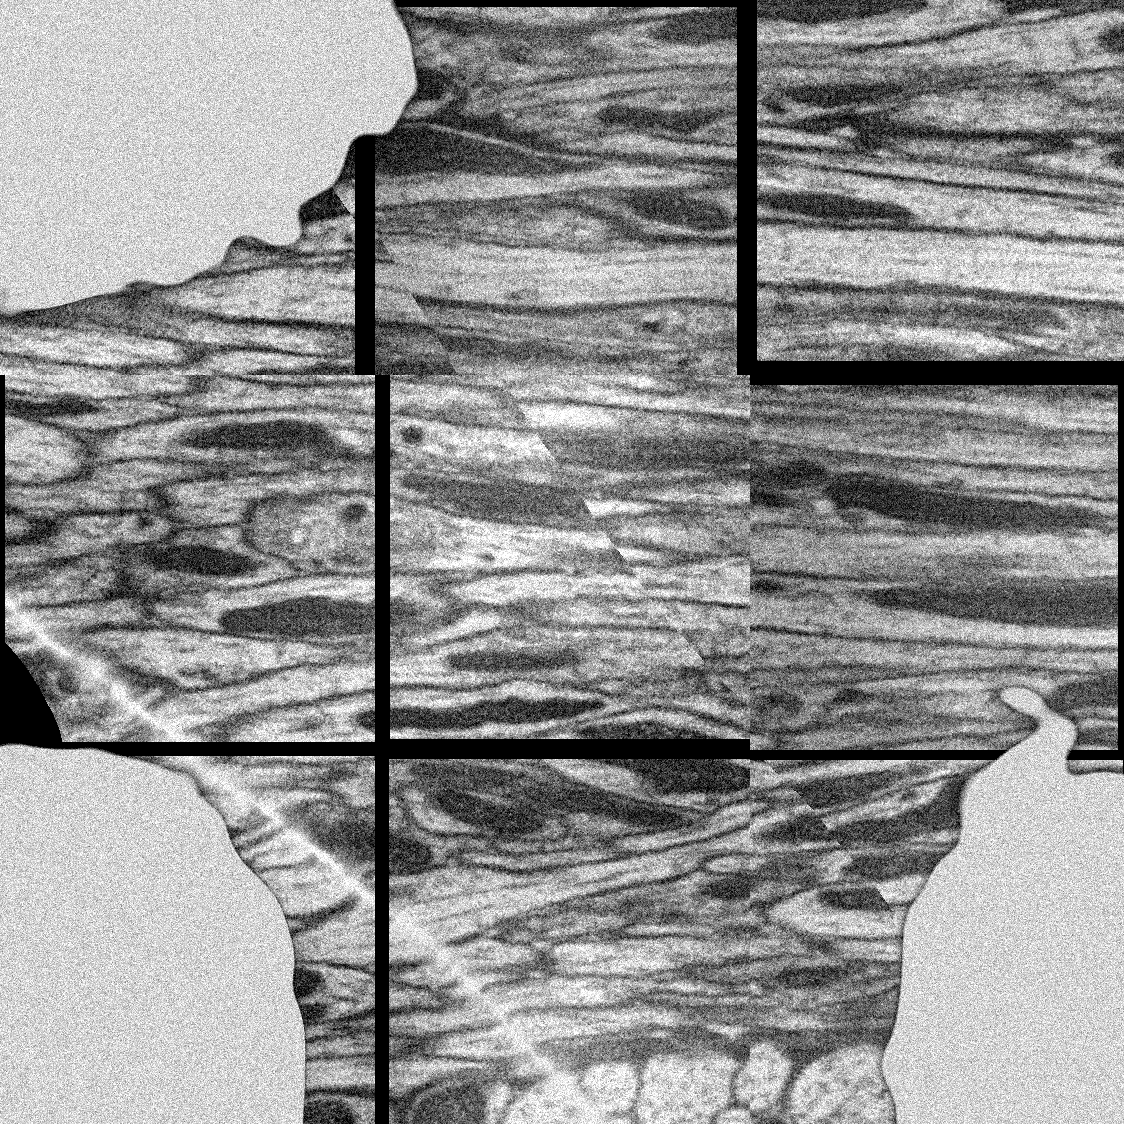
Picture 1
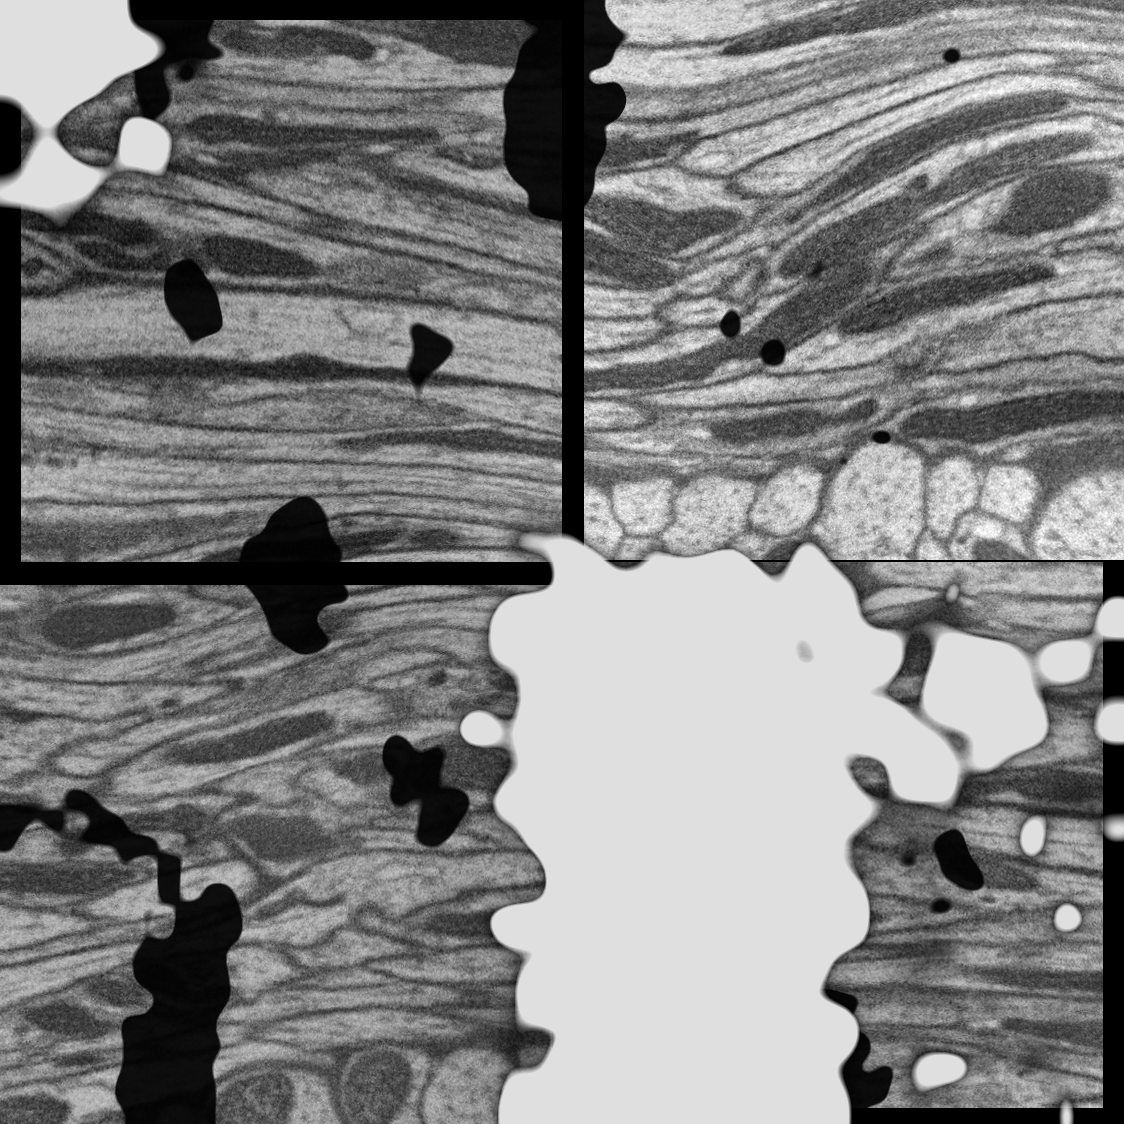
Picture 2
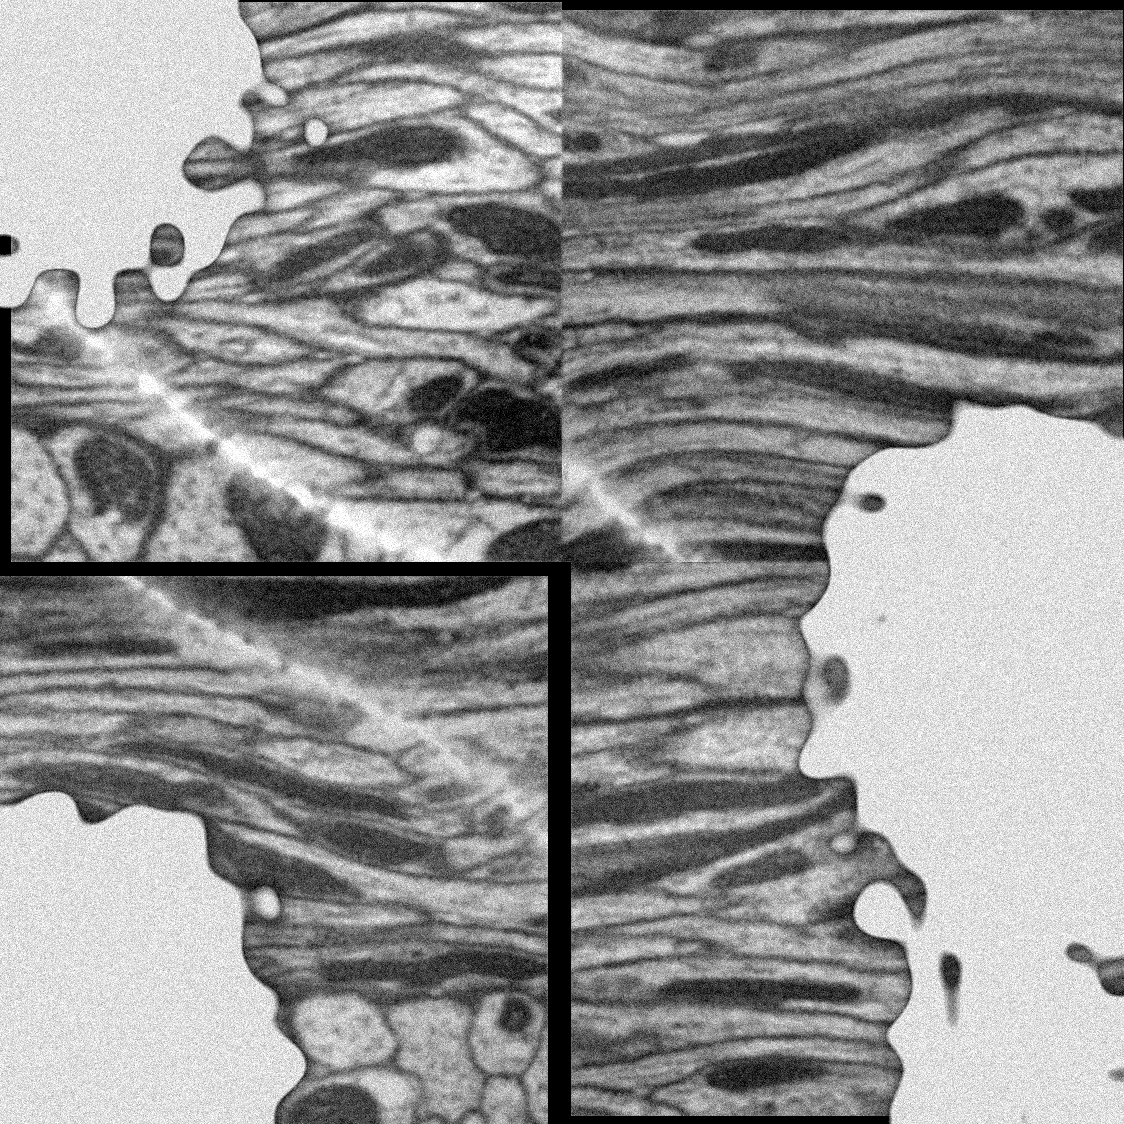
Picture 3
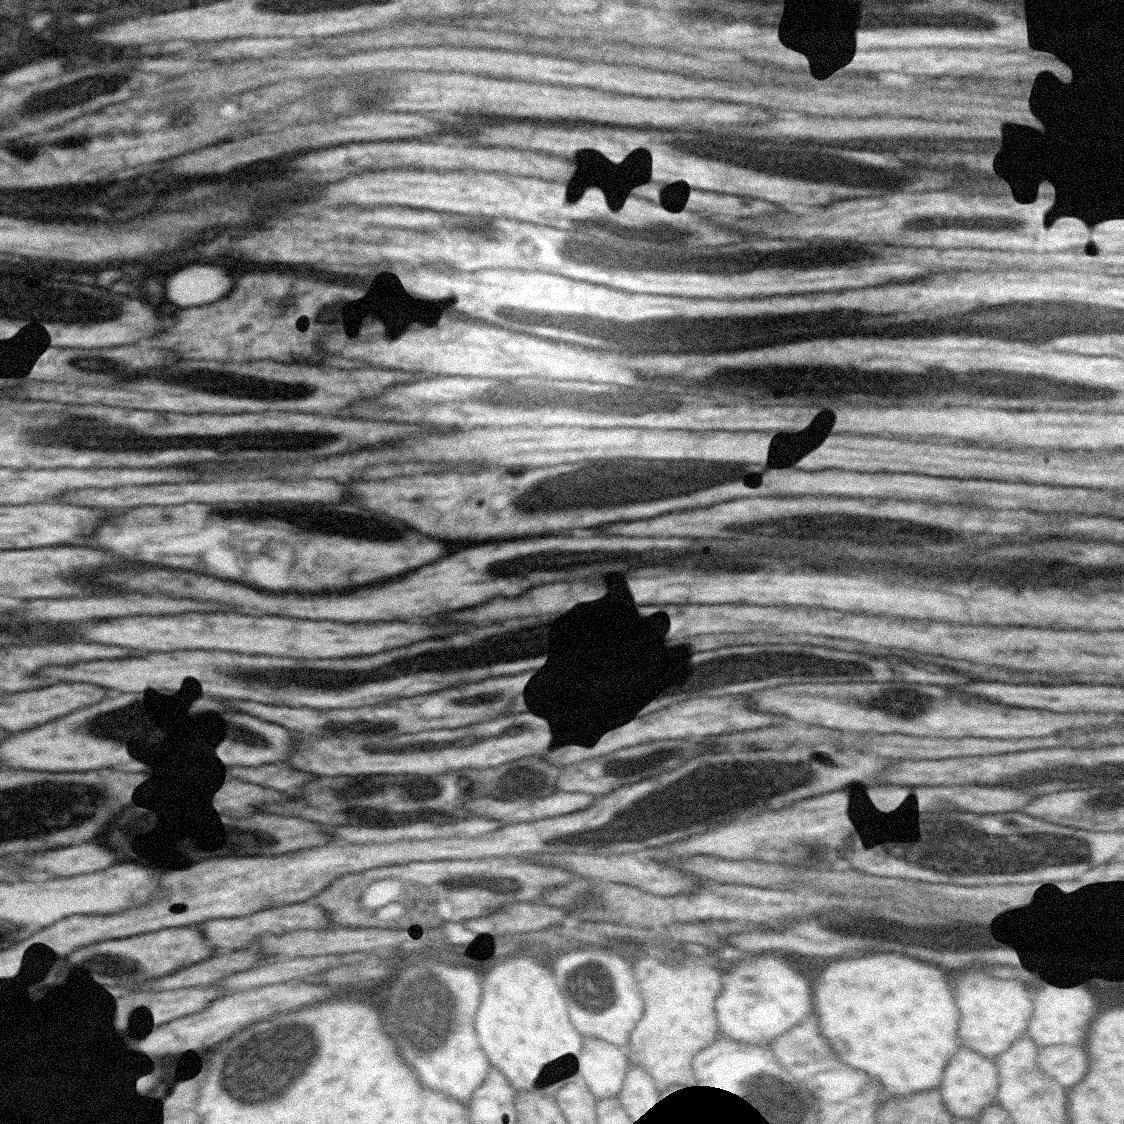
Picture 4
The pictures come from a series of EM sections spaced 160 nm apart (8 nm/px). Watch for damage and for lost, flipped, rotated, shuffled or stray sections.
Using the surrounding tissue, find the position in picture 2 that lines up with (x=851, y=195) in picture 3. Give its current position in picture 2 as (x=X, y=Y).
(x=271, y=215)

